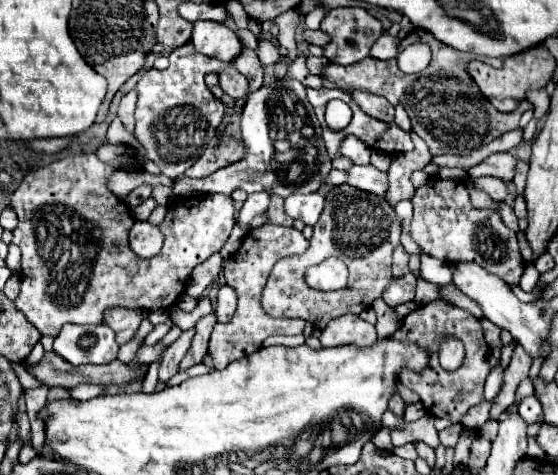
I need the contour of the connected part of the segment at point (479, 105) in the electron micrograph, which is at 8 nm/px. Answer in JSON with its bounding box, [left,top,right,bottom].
[323,29,525,155]

